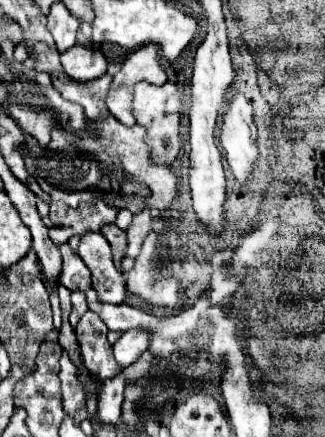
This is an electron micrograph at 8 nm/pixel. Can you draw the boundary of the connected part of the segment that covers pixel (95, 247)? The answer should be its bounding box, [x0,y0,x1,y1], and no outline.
[77,233,125,303]

